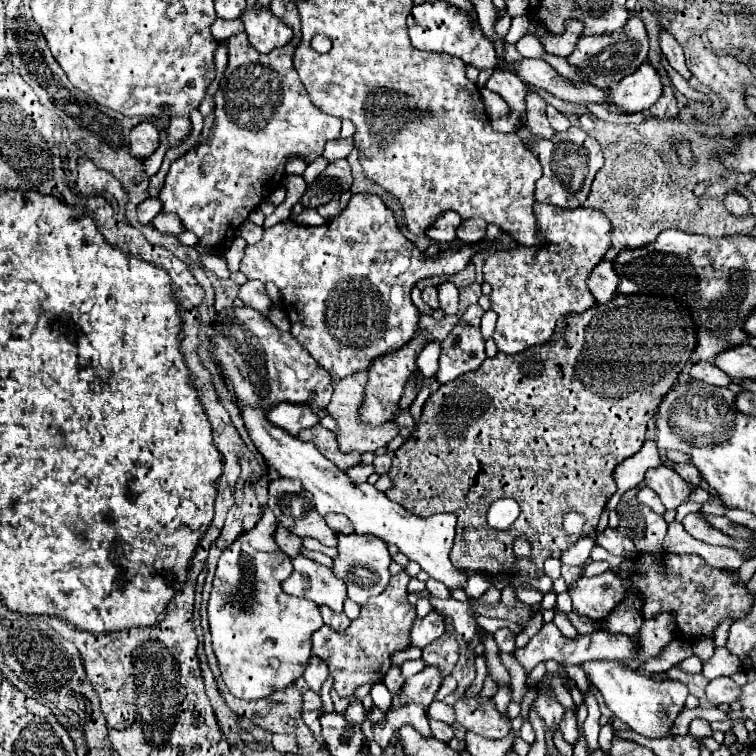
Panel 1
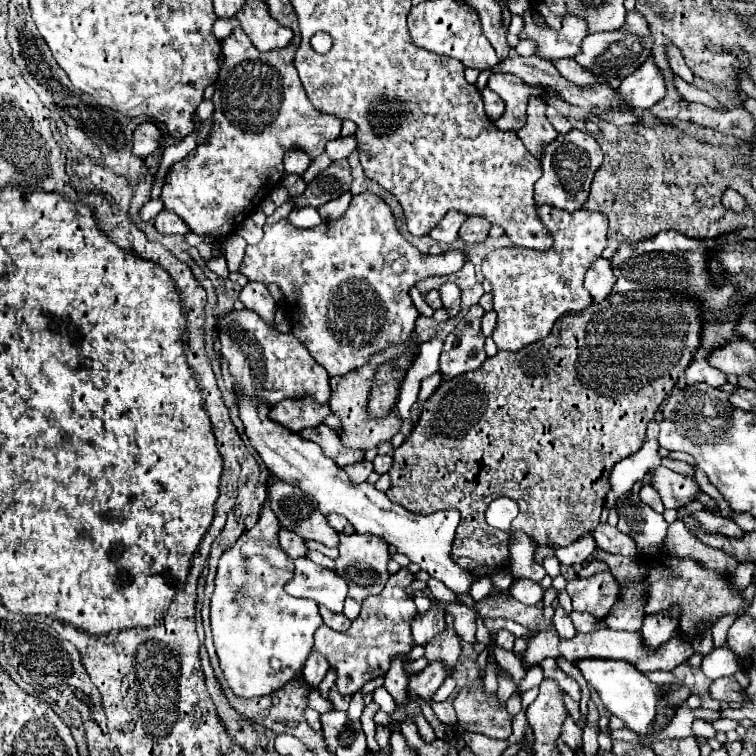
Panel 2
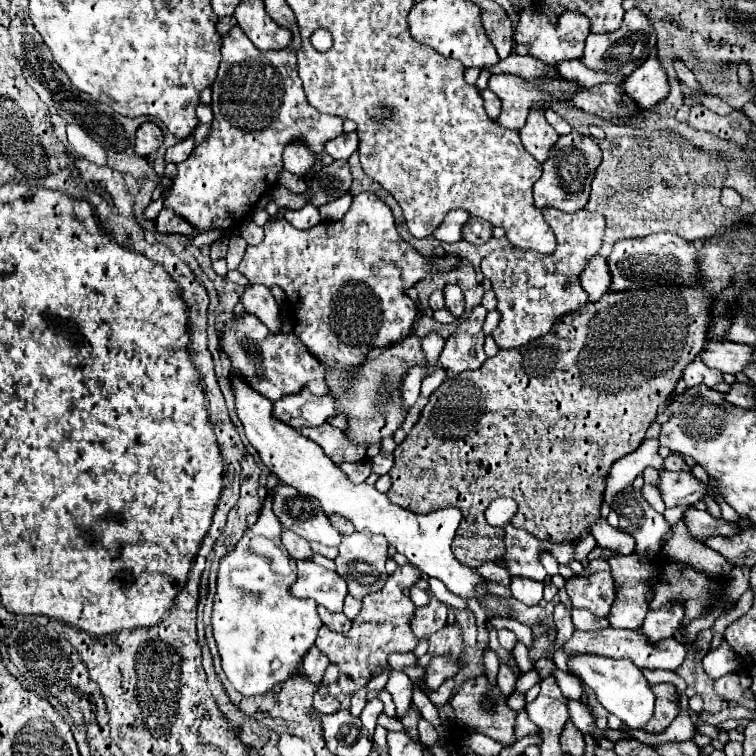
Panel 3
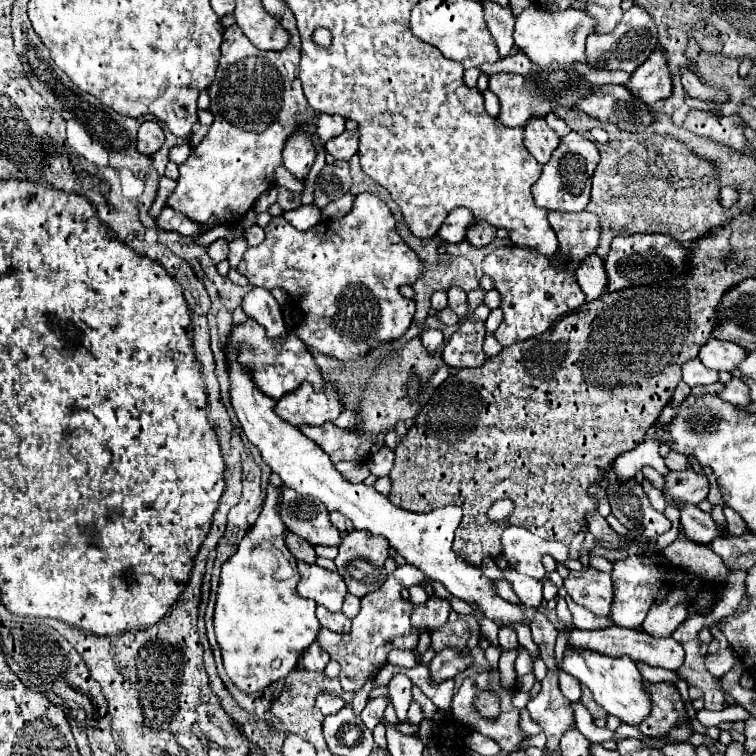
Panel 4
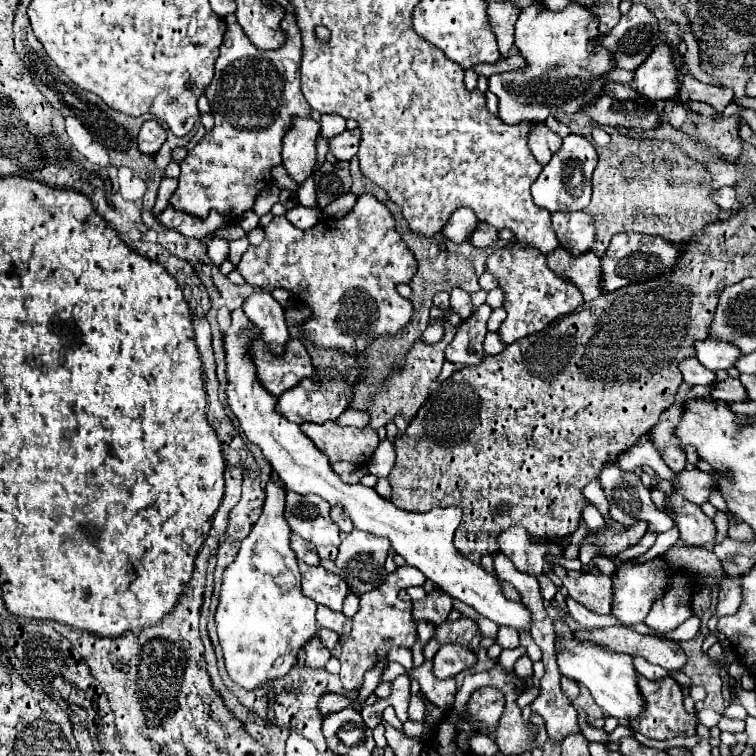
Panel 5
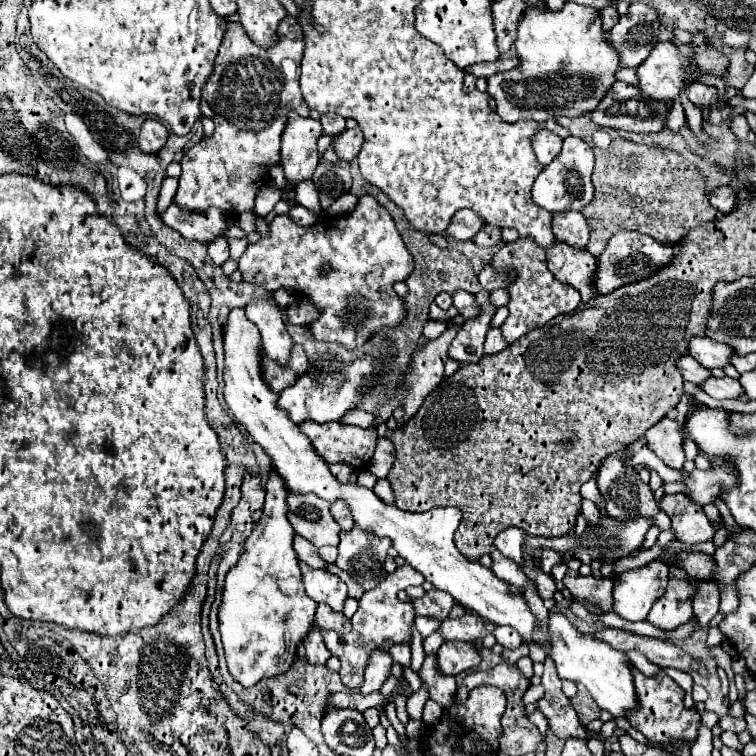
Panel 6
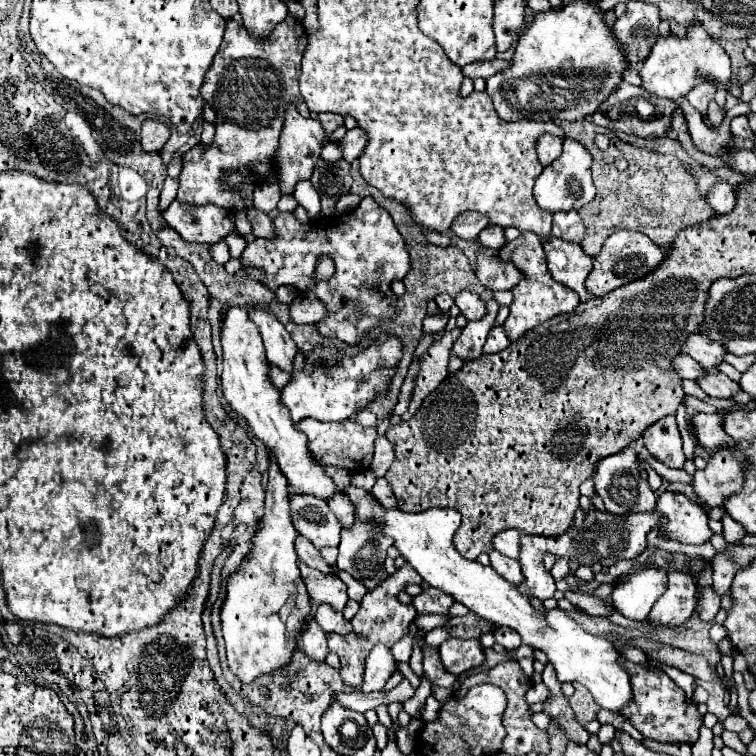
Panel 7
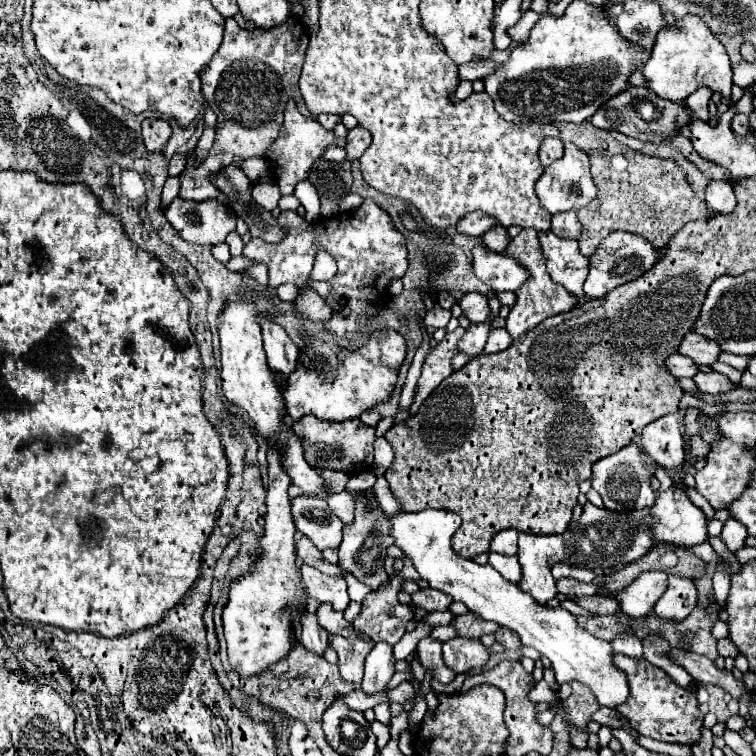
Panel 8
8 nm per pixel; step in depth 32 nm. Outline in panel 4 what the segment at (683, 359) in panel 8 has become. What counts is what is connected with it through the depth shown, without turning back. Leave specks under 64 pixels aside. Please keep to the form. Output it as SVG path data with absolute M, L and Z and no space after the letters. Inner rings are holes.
M696 358L682 366L682 378L690 388L710 386L710 384L716 384L720 380L718 372L712 372L712 370L704 368L704 364L700 364L700 360L696 360Z

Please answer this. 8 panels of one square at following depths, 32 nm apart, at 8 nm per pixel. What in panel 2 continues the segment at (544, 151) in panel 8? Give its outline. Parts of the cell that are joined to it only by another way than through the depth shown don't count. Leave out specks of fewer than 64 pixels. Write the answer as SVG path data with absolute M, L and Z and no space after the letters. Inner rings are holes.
M530 98L528 100L528 120L526 126L518 130L520 140L524 142L524 146L536 156L540 158L540 146L544 142L552 142L558 132L552 128L552 124L546 118L546 102L542 98Z

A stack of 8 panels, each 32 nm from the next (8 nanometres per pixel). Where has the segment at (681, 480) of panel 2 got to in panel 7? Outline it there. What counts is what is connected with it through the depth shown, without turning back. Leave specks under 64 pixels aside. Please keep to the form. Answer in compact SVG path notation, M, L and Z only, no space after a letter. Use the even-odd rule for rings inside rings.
M722 450L710 456L704 470L694 472L692 488L700 502L706 502L710 506L722 506L730 494L740 492L742 482L742 456L738 452Z

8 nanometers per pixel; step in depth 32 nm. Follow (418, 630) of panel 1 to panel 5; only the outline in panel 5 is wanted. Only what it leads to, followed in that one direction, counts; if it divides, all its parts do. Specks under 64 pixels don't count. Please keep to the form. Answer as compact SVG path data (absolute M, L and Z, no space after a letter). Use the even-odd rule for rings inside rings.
M434 590L432 594L426 596L424 602L414 602L412 620L416 624L424 620L434 626L440 626L448 618L450 610L452 610L452 598L448 594L440 594L438 590Z

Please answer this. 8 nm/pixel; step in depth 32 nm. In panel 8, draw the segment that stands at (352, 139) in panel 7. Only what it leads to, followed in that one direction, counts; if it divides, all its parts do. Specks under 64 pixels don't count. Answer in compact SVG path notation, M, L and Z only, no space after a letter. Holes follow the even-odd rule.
M356 126L356 128L348 130L346 138L348 138L348 146L344 146L346 158L348 158L350 162L352 162L352 160L358 160L358 158L364 154L364 150L368 148L368 144L370 144L370 132L366 132L364 128Z

